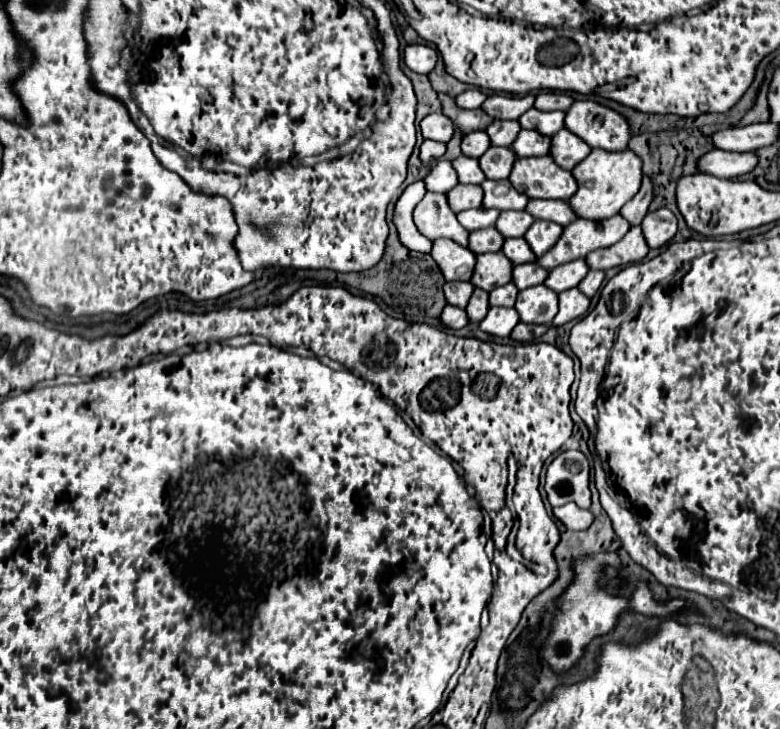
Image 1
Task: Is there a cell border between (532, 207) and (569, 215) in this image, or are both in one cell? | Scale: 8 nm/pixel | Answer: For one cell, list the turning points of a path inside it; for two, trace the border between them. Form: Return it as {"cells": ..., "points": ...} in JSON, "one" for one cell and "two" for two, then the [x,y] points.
{"cells":"one","points":[[557,205]]}

